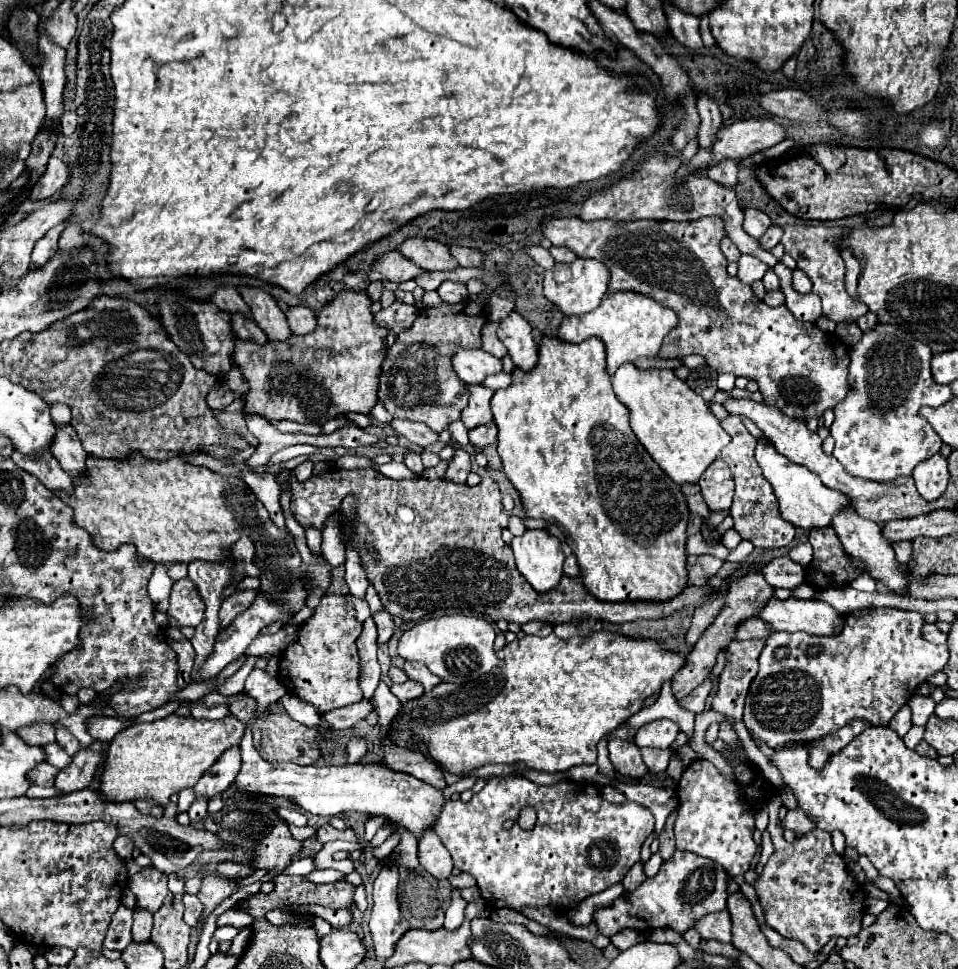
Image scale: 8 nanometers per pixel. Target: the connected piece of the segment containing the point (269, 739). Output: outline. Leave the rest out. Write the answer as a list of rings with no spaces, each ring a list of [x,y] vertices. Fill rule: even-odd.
[[[244,691],[244,699],[234,701],[228,709],[234,717],[238,717],[240,721],[244,721],[246,725],[252,727],[252,737],[254,737],[254,747],[260,753],[260,757],[268,763],[284,763],[284,761],[292,761],[296,765],[314,765],[320,757],[320,743],[318,743],[318,729],[316,727],[306,727],[298,721],[294,721],[286,709],[282,705],[270,705],[266,707],[266,711],[262,715],[256,715],[256,699],[252,699],[246,691]]]

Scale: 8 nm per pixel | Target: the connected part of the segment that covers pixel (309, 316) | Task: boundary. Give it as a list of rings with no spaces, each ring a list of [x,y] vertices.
[[[290,307],[286,317],[294,335],[308,335],[316,329],[316,313],[308,307]]]

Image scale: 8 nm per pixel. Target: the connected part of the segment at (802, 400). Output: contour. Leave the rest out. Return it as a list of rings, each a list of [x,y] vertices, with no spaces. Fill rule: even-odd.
[[[560,217],[560,219],[550,219],[548,223],[544,223],[542,227],[542,233],[546,239],[552,241],[552,245],[560,247],[568,247],[576,253],[576,257],[582,257],[582,259],[598,259],[602,261],[608,271],[610,271],[610,283],[608,283],[608,293],[616,293],[616,291],[634,291],[634,293],[640,293],[640,295],[646,295],[646,297],[652,297],[656,299],[660,305],[666,305],[670,307],[672,311],[676,311],[678,315],[678,325],[676,329],[672,329],[666,337],[664,337],[664,343],[658,351],[658,357],[662,359],[678,359],[678,357],[684,357],[684,355],[690,355],[690,353],[696,353],[696,355],[702,355],[706,359],[706,363],[716,369],[718,373],[734,373],[736,377],[746,377],[746,379],[754,379],[758,383],[758,389],[760,393],[764,395],[764,403],[768,405],[776,405],[782,413],[790,415],[790,417],[804,417],[804,419],[810,419],[812,415],[820,417],[826,409],[832,409],[836,407],[842,397],[846,397],[846,353],[848,353],[848,347],[834,335],[830,333],[822,333],[814,323],[804,323],[804,321],[798,321],[788,309],[786,305],[780,305],[780,307],[768,307],[762,299],[758,299],[754,293],[752,293],[752,287],[742,283],[738,277],[730,277],[726,273],[726,257],[722,255],[720,251],[720,241],[726,237],[726,229],[724,229],[724,221],[720,217],[702,217],[698,221],[690,221],[690,223],[674,223],[674,221],[630,221],[630,223],[624,223],[624,221],[582,221],[580,217]]]

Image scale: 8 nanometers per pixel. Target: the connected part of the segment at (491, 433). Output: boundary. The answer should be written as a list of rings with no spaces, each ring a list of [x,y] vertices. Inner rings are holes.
[[[480,425],[478,429],[470,429],[470,445],[476,449],[488,447],[496,443],[496,425]]]

